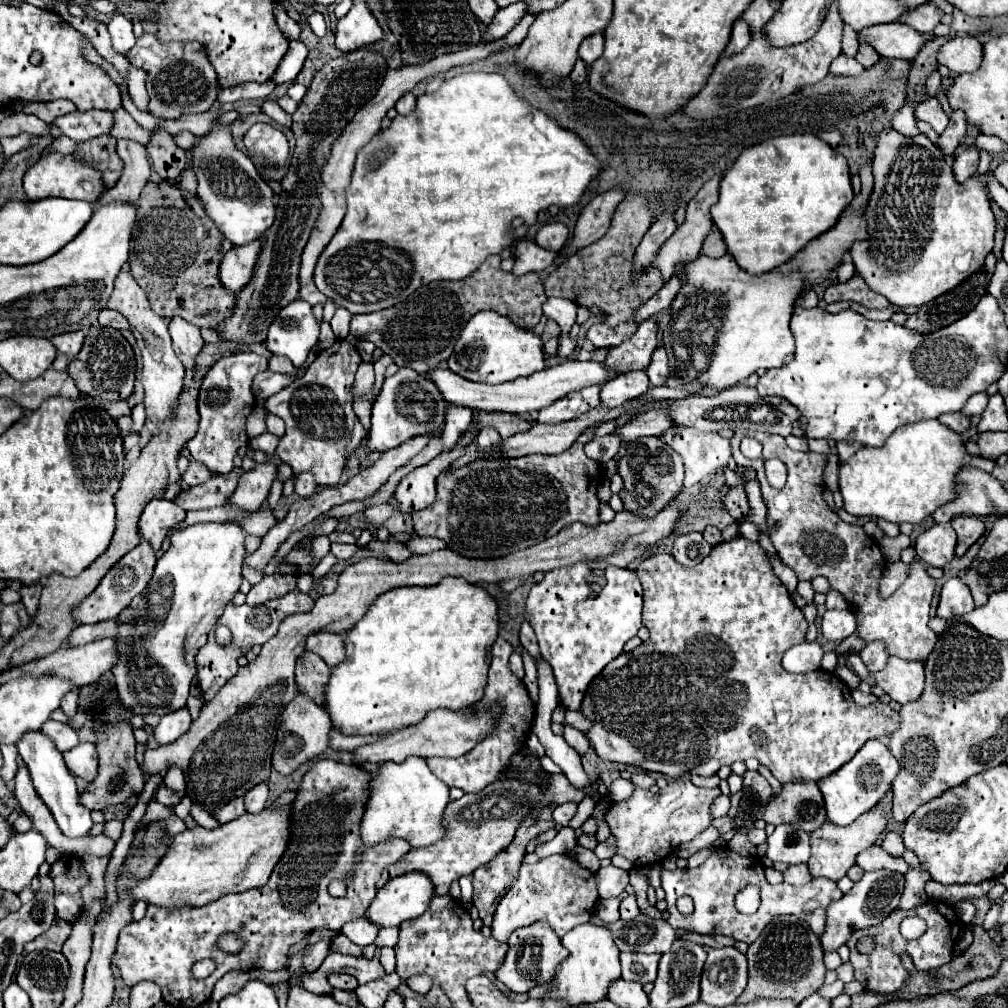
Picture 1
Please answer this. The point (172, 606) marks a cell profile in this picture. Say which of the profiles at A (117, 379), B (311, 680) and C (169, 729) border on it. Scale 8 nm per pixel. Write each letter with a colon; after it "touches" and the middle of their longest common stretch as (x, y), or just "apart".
A: apart
B: apart
C: touches (173, 711)

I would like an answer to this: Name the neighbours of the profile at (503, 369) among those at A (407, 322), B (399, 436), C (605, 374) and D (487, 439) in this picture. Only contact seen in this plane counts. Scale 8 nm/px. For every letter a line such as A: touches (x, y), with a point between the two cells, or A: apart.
A: touches (486, 310)
B: apart
C: touches (489, 383)
D: apart

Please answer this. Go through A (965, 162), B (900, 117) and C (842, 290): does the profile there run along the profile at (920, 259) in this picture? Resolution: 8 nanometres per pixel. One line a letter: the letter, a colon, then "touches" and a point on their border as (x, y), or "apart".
A: touches (954, 174)
B: touches (905, 135)
C: touches (872, 289)

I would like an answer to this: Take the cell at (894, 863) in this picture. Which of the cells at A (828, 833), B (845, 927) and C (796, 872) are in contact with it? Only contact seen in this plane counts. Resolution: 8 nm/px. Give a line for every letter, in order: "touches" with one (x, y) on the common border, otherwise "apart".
A: touches (863, 851)
B: touches (886, 869)
C: apart

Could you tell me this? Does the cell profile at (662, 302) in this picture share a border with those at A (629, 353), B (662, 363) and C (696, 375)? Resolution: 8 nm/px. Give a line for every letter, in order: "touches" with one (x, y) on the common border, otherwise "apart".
A: touches (645, 319)
B: apart
C: touches (677, 289)

